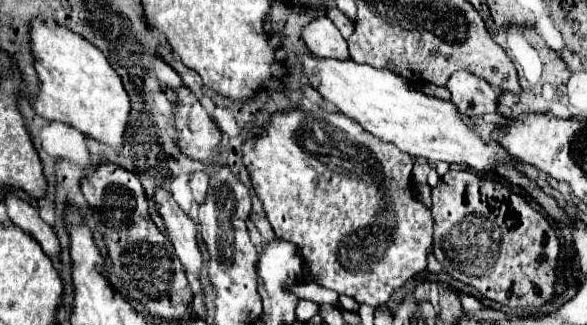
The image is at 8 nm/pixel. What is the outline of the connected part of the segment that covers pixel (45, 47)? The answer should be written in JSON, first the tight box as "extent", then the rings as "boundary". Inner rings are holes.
{"extent":[29,19,131,149],"boundary":[[[33,19],[29,41],[29,49],[35,57],[33,67],[41,83],[39,93],[31,99],[33,109],[45,119],[71,123],[71,127],[79,129],[83,135],[95,137],[113,149],[121,147],[131,103],[121,77],[113,71],[99,47],[67,27],[49,27],[43,19]]]}

